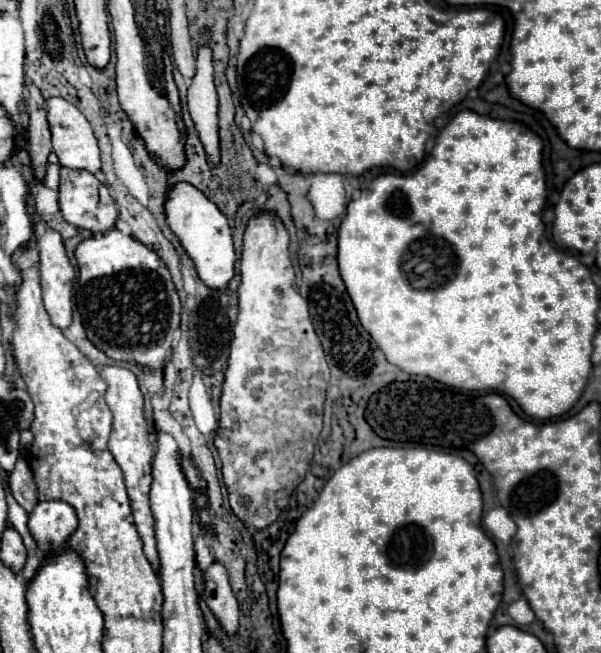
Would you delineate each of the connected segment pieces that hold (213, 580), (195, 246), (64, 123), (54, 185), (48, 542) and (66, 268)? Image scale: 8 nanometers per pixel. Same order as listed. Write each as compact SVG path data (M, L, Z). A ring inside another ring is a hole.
M213 562L207 570L207 576L209 580L205 584L205 604L213 612L223 632L235 636L239 628L239 604L229 586L229 578L223 564Z
M185 182L173 186L167 192L165 214L167 214L169 228L175 232L185 254L195 264L201 282L211 290L225 290L231 278L235 276L235 250L233 250L231 228L227 224L227 218L201 190Z
M49 98L47 112L49 112L47 118L51 124L51 132L53 132L53 150L59 158L59 164L65 168L87 170L87 172L95 174L101 168L99 146L97 146L95 134L91 130L91 124L85 120L85 116L79 112L79 108L63 98Z
M51 164L51 168L47 170L47 174L45 174L45 180L43 180L43 184L47 186L47 188L51 188L51 190L57 190L59 188L59 164Z
M61 500L39 502L29 514L29 530L41 550L59 548L77 530L77 512Z
M47 228L39 242L37 242L37 248L39 248L39 274L41 274L41 290L43 290L43 304L45 304L45 310L49 312L51 316L51 322L57 326L57 328L67 328L72 322L73 315L73 303L72 303L72 290L73 280L75 280L75 268L73 264L69 262L67 258L67 252L65 252L65 244L63 244L63 236L53 230L53 228Z

